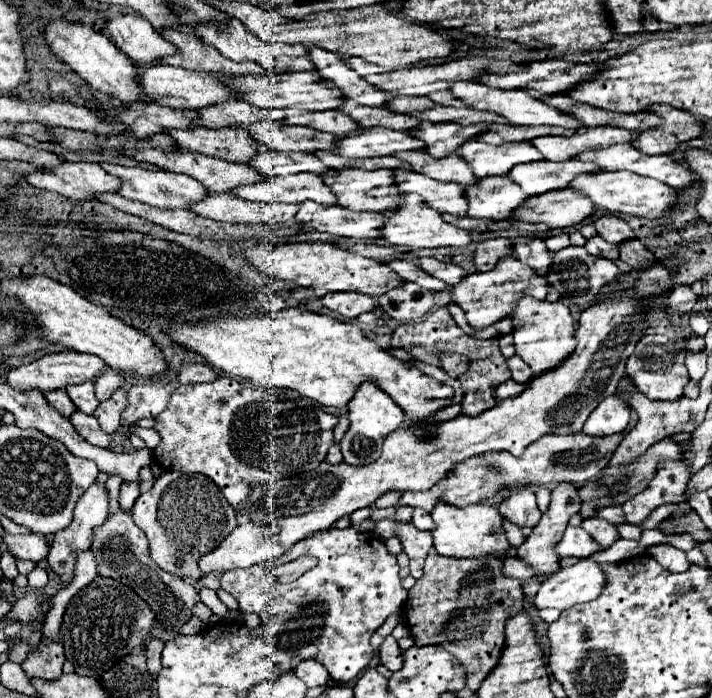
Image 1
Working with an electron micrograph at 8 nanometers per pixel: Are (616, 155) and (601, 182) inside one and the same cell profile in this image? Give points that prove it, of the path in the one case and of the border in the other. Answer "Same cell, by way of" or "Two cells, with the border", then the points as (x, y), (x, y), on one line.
Two cells, with the border (600, 171), (629, 171), (658, 180), (676, 189)

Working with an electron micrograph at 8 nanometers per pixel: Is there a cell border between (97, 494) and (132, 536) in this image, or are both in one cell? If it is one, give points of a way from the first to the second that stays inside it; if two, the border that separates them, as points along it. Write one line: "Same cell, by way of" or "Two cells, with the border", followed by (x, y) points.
Two cells, with the border (89, 549), (91, 547), (92, 542), (93, 528), (96, 528), (97, 526), (104, 524), (108, 520), (109, 516)

